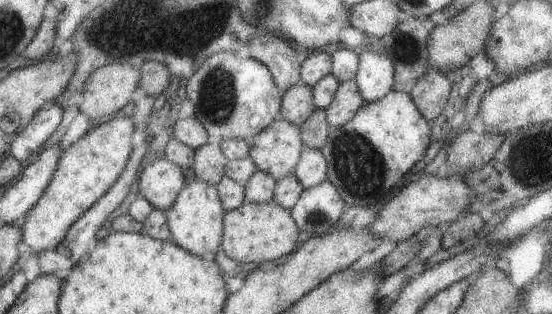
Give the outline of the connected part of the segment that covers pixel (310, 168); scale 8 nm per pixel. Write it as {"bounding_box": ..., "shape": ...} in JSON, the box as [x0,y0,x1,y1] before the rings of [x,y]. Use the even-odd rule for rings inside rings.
{"bounding_box":[292,147,326,189],"shape":[[[303,147],[292,175],[296,177],[303,189],[307,189],[326,180],[326,172],[326,161],[322,153],[316,149]]]}

